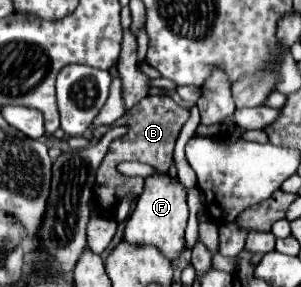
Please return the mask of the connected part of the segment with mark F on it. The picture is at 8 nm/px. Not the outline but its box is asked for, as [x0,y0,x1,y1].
[123,174,189,262]

